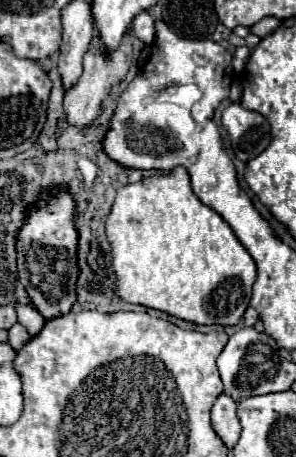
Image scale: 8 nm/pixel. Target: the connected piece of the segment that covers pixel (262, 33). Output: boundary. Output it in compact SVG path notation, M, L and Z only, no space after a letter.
M266 17L266 19L258 21L256 25L252 25L252 27L250 27L250 33L252 33L252 35L258 35L260 39L264 39L264 37L270 35L278 25L280 25L278 19L274 19L274 17Z

